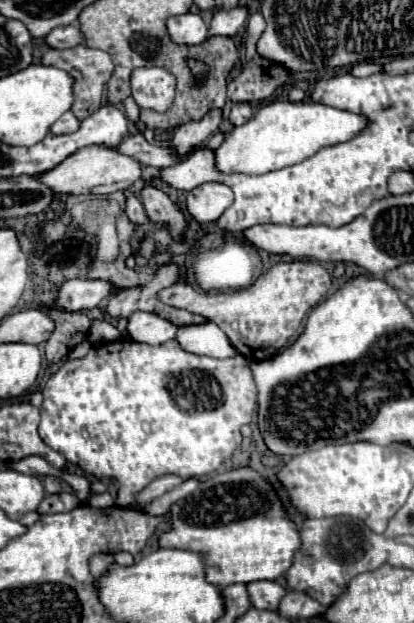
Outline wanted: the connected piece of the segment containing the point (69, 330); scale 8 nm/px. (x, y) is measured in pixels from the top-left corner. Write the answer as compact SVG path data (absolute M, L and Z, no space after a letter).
M49 307L47 315L55 321L55 333L51 333L45 343L45 357L51 365L55 365L61 363L67 353L85 339L89 317L85 313L67 313L57 307Z

